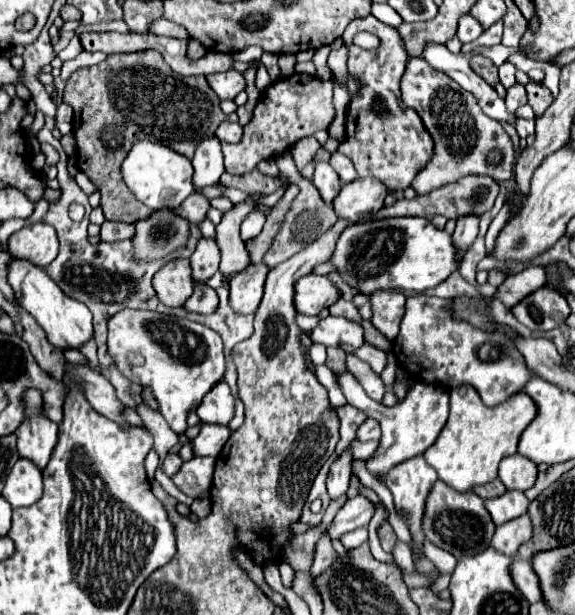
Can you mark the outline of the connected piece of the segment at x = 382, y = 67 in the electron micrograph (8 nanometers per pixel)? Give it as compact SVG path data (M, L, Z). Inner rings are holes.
M364 16L348 24L342 40L350 46L348 72L362 82L362 88L348 106L346 142L340 144L338 150L354 162L360 178L374 176L382 180L390 188L390 192L394 192L396 188L404 190L412 184L418 168L422 168L422 164L426 164L426 160L430 158L434 142L422 128L420 116L412 108L406 108L400 100L400 78L408 62L406 50L402 48L402 38L394 28L382 24L374 16ZM362 30L376 34L380 38L380 46L374 50L354 46L352 38Z

